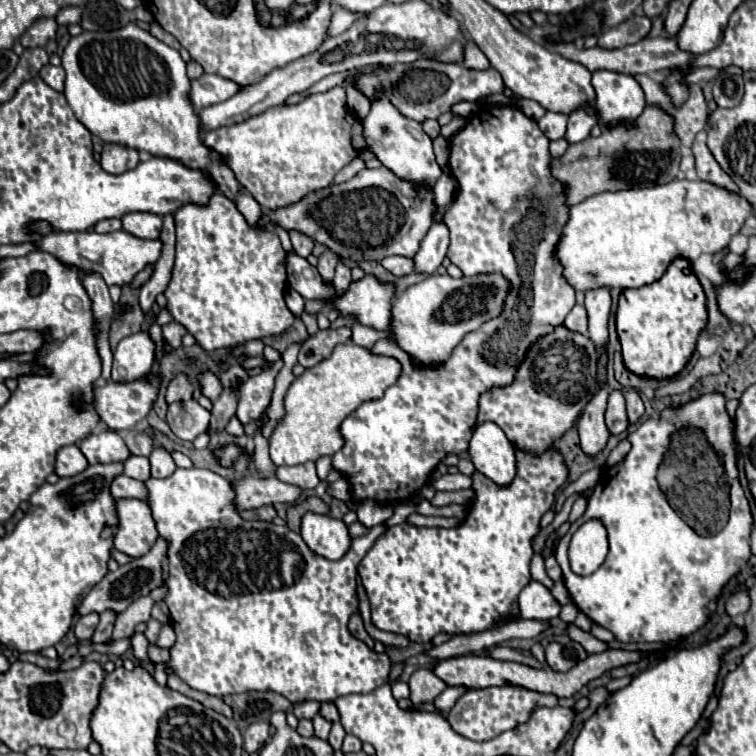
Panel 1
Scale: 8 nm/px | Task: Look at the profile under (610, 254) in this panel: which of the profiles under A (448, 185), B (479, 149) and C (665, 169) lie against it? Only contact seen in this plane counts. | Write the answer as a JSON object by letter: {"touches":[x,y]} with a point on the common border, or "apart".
{"A":"apart","B":{"touches":[555,248]},"C":{"touches":[624,189]}}

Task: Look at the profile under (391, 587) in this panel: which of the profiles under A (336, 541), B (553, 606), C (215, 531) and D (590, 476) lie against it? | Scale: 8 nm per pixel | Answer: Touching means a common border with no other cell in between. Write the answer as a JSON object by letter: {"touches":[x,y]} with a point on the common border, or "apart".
{"A":"apart","B":{"touches":[518,596]},"C":{"touches":[368,550]},"D":{"touches":[555,497]}}

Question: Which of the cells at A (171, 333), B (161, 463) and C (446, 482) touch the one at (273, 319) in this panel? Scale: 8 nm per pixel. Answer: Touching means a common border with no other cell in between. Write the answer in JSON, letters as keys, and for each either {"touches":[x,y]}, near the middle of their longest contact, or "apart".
{"A":{"touches":[181,325]},"B":"apart","C":"apart"}

